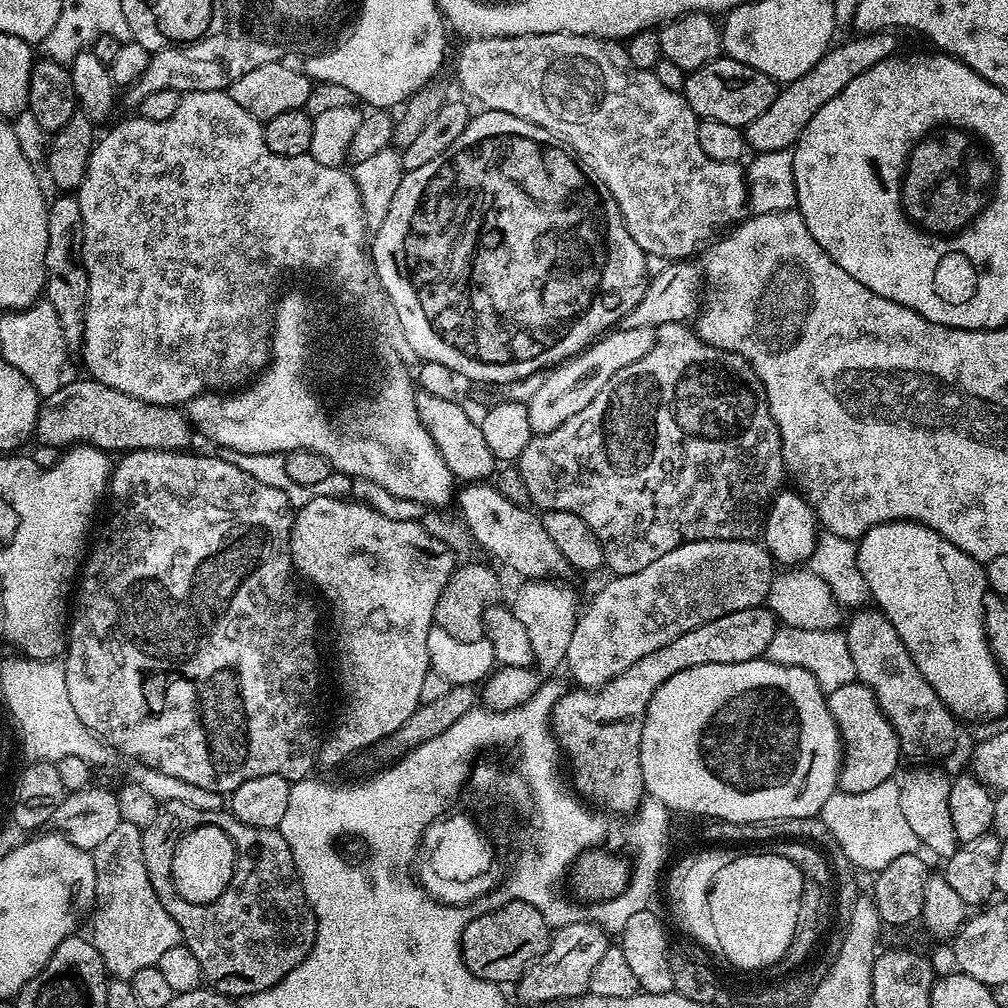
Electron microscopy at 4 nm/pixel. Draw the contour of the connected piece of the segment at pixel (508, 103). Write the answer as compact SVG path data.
M569 32L522 34L521 36L474 36L465 39L463 43L464 45L460 48L460 57L456 60L456 76L460 79L461 86L485 109L514 114L514 118L534 122L560 137L561 141L575 153L585 169L599 181L603 188L610 190L614 202L618 202L618 210L626 222L626 230L630 230L630 238L634 238L634 242L638 242L638 246L649 257L661 256L664 262L680 262L685 258L692 258L696 247L698 247L698 252L701 245L713 239L712 231L715 228L727 229L745 215L748 203L745 169L739 163L723 164L714 162L714 158L706 158L702 146L698 146L698 117L694 114L694 110L690 110L684 95L674 90L666 90L666 86L658 82L658 78L652 71L647 72L634 66L634 62L630 62L627 47L623 43L615 40L602 40L599 36L579 36Z

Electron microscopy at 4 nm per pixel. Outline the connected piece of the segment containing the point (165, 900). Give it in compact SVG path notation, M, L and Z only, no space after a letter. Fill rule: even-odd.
M186 802L160 804L160 813L158 818L154 818L154 826L140 833L142 862L146 866L146 874L150 874L150 886L154 886L154 894L158 894L158 902L162 902L162 906L166 906L166 914L178 922L182 943L194 953L194 958L198 958L198 966L202 966L204 984L223 996L243 998L274 987L286 978L286 974L290 974L290 970L304 961L316 941L318 916L304 897L300 876L294 866L292 845L289 837L282 833L280 828L246 826L246 822L228 810L198 810L195 806L186 806ZM201 826L220 827L233 840L233 846L236 847L236 869L233 870L233 877L225 892L217 900L206 905L194 905L177 894L171 880L171 863L180 838Z

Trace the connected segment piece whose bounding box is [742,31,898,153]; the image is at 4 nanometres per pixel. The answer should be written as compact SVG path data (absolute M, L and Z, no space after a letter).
M891 31L870 32L853 35L853 40L848 40L845 44L833 43L828 53L811 70L802 74L802 78L791 80L777 91L774 102L770 102L770 110L758 114L754 122L744 127L742 131L745 145L753 153L792 148L802 130L806 130L810 118L814 118L814 114L818 114L818 110L822 110L822 106L826 106L826 102L830 102L834 94L842 94L846 85L854 82L858 74L866 74L870 66L878 66L878 62L897 55L896 40L892 36L895 35Z

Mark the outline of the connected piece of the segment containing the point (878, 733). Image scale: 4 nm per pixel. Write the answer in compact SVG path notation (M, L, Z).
M853 682L838 686L838 690L827 693L827 697L828 709L840 732L842 745L839 791L861 794L891 781L897 775L896 767L902 761L902 753L894 726L879 708L872 690L865 684Z

